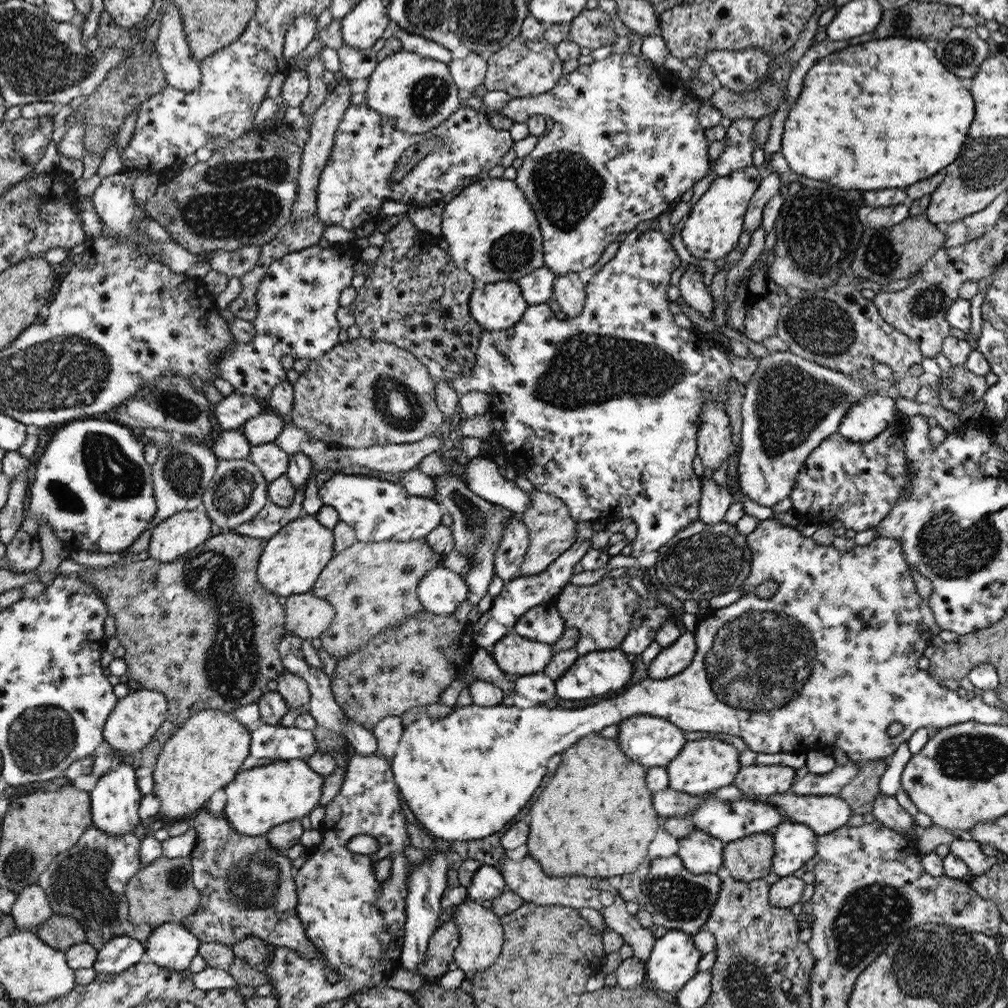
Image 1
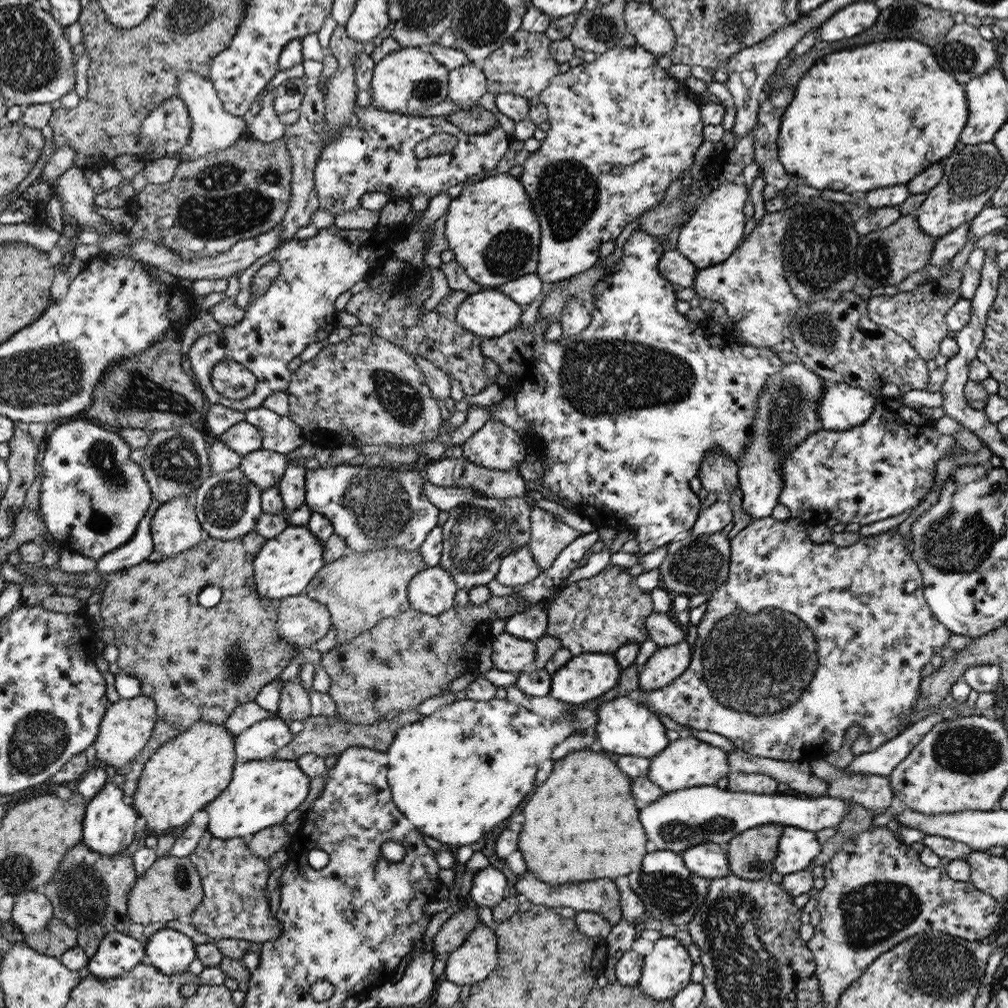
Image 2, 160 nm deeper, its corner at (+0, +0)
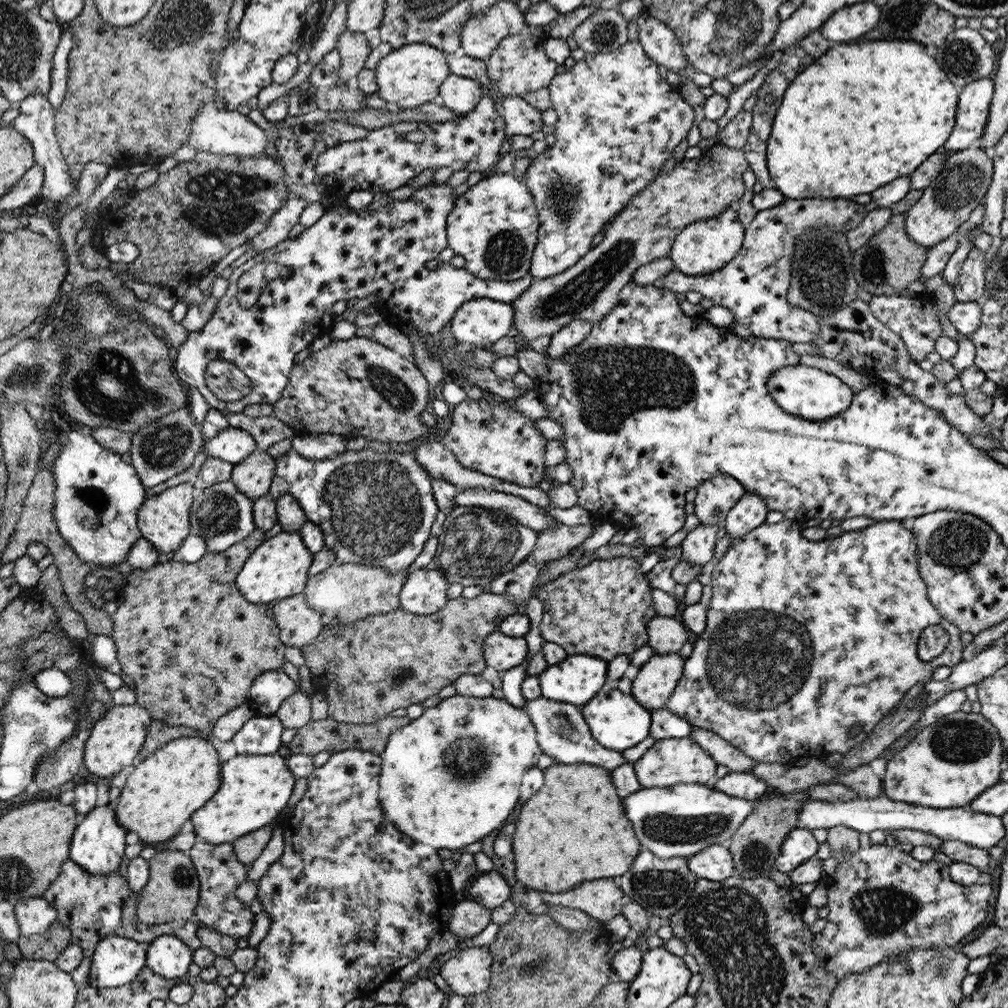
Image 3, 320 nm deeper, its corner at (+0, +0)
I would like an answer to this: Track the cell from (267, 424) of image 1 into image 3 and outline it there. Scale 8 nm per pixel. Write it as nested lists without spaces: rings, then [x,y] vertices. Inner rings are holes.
[[[228,426],[212,440],[207,440],[202,450],[207,458],[219,458],[235,465],[242,462],[256,447],[250,432]]]

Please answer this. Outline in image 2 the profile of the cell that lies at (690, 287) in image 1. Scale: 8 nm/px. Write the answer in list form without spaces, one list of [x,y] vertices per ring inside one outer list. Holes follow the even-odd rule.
[[[666,248],[660,262],[658,269],[662,277],[668,279],[673,284],[678,284],[684,288],[694,288],[694,276],[698,269],[689,262],[680,251],[676,249]]]

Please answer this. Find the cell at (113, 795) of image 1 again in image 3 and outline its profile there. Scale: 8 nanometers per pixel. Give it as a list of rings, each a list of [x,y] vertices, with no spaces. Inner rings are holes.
[[[97,804],[88,815],[81,817],[73,834],[69,858],[77,862],[90,875],[110,875],[118,872],[126,848],[126,829],[117,821],[117,812],[106,805]]]

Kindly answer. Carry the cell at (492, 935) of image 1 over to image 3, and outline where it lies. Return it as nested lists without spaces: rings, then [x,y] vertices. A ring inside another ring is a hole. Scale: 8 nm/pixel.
[[[483,946],[458,951],[439,970],[446,984],[458,996],[485,992],[492,981],[493,955]]]

